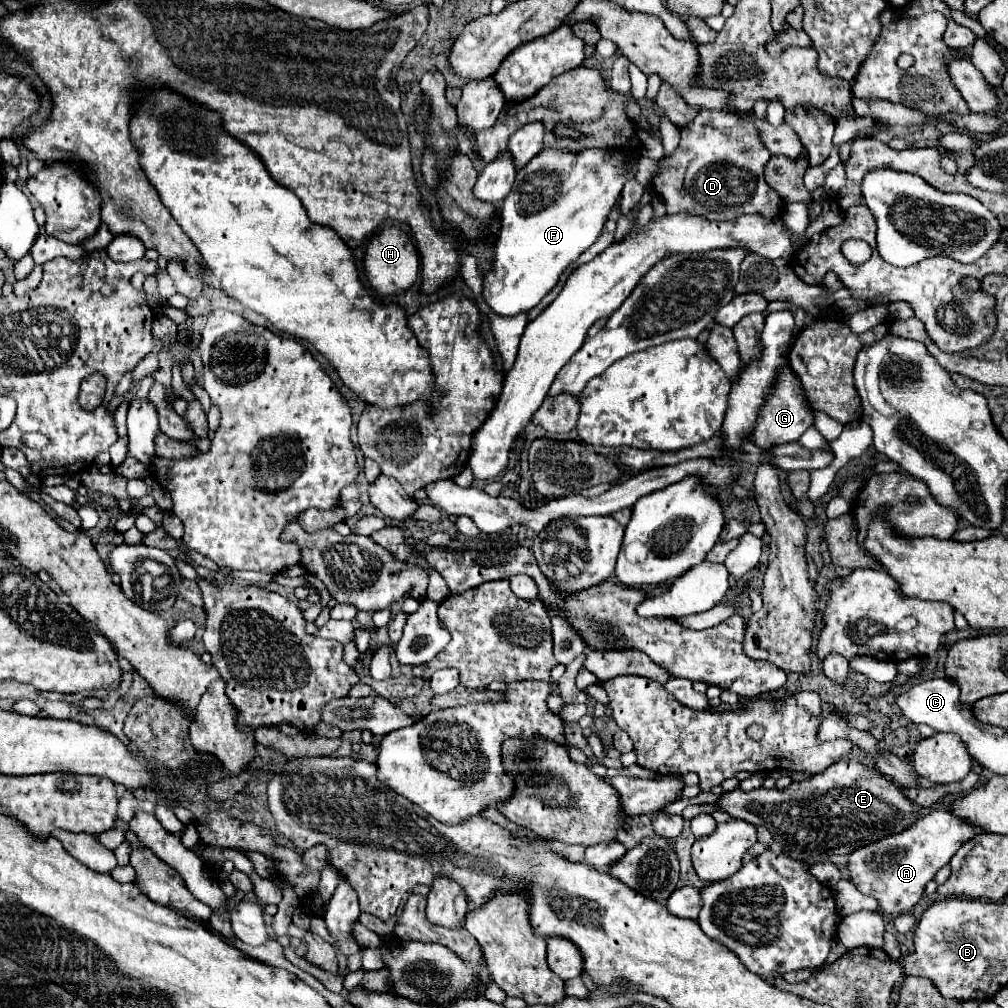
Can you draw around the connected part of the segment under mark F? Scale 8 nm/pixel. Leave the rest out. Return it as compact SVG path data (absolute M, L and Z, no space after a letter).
M543 149L521 171L517 171L511 193L501 203L501 231L491 259L491 271L483 275L483 301L495 315L513 317L527 313L555 287L563 269L589 249L603 231L607 215L617 205L625 181L633 179L637 163L631 163L621 149L585 149L585 153L567 153Z

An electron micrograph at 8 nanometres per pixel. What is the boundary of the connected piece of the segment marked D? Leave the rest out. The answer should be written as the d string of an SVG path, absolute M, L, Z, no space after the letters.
M703 111L693 121L689 121L689 125L681 127L681 141L683 141L681 151L689 155L693 155L693 147L699 141L699 153L687 163L687 171L681 177L681 181L679 181L679 169L683 167L681 153L675 153L673 157L661 163L661 173L655 179L655 191L663 195L667 213L681 213L681 211L699 213L711 221L731 219L743 213L763 213L765 217L781 215L783 201L779 201L779 195L765 183L765 177L763 177L763 169L771 155L767 153L767 149L763 149L763 145L759 145L759 141L755 141L755 137L751 137L751 129L747 129L747 125L739 125L735 117L727 117L725 113Z

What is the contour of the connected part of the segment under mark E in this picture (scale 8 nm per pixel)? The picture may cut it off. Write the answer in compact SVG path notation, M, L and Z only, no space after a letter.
M841 759L805 781L793 781L787 789L735 789L723 793L715 805L735 819L769 829L787 857L805 863L823 861L823 855L849 855L859 845L899 833L919 819L915 805L903 797L895 783L875 769L863 767L857 759Z

